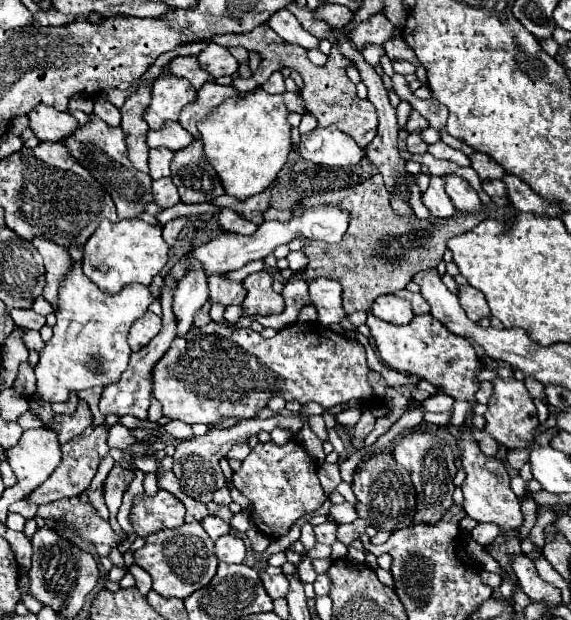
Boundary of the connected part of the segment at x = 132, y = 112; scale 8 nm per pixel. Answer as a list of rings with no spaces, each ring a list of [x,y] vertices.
[[[144,81],[122,105],[122,131],[126,133],[126,145],[128,145],[128,157],[134,167],[148,173],[148,123],[144,121],[144,113],[148,109],[148,103],[152,99],[152,81]]]

